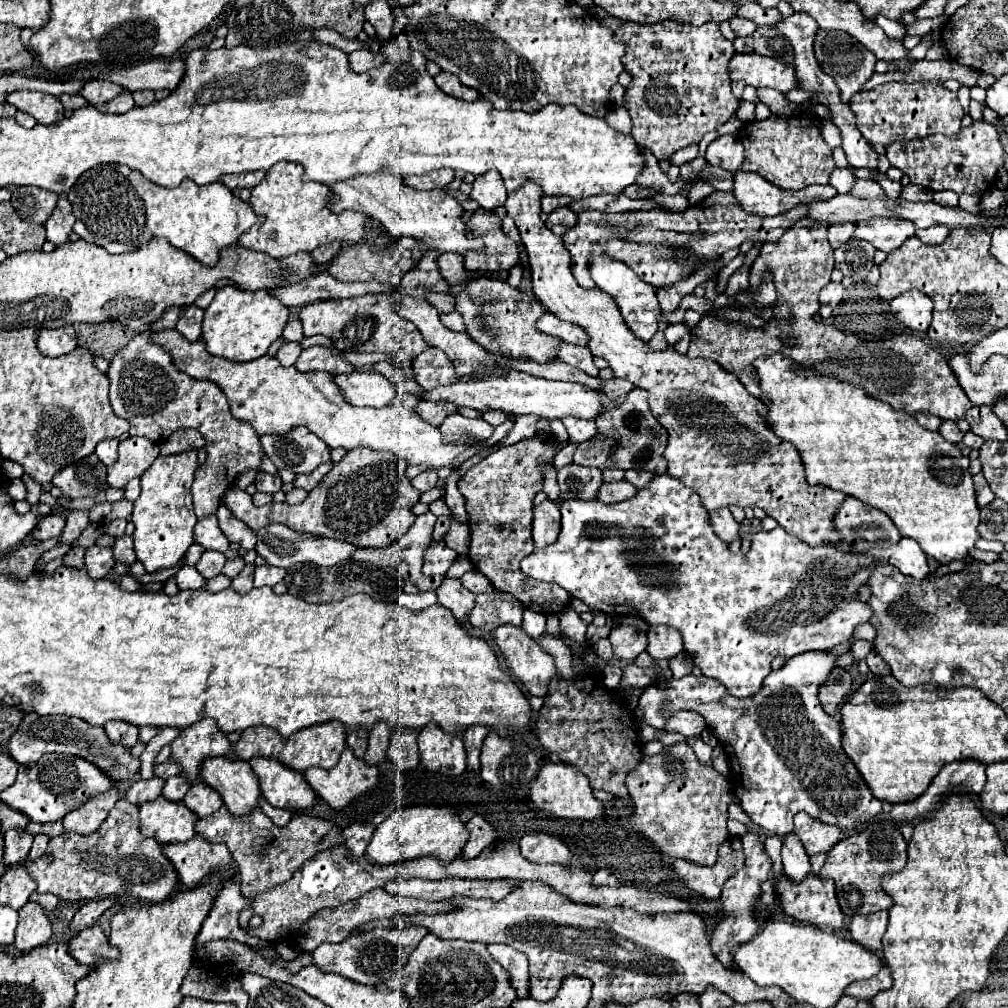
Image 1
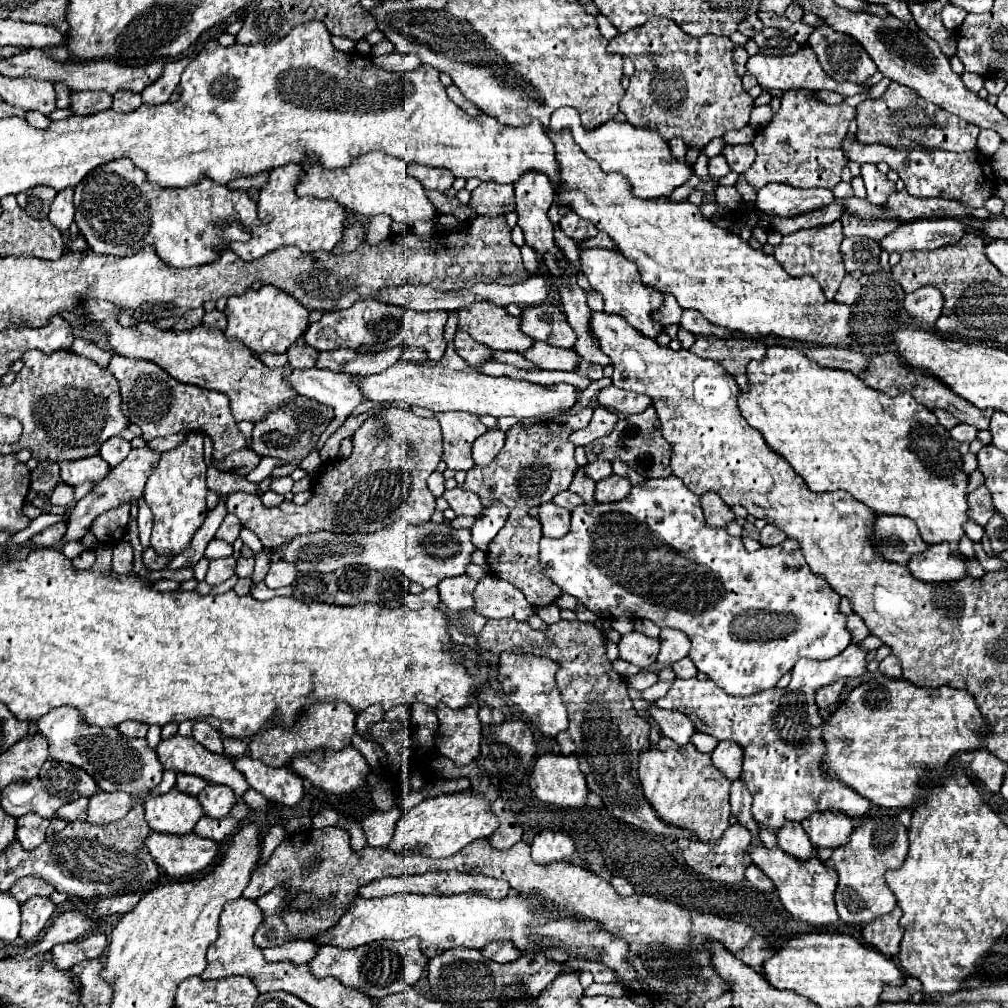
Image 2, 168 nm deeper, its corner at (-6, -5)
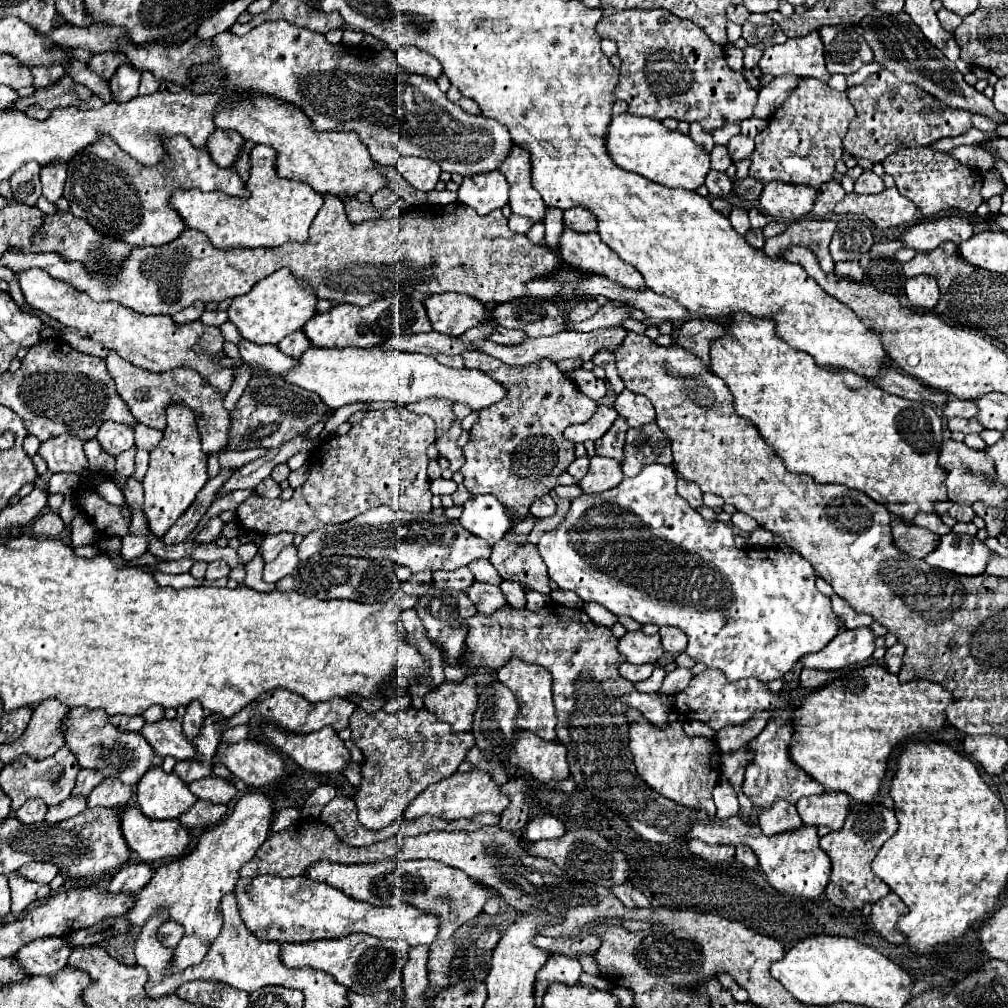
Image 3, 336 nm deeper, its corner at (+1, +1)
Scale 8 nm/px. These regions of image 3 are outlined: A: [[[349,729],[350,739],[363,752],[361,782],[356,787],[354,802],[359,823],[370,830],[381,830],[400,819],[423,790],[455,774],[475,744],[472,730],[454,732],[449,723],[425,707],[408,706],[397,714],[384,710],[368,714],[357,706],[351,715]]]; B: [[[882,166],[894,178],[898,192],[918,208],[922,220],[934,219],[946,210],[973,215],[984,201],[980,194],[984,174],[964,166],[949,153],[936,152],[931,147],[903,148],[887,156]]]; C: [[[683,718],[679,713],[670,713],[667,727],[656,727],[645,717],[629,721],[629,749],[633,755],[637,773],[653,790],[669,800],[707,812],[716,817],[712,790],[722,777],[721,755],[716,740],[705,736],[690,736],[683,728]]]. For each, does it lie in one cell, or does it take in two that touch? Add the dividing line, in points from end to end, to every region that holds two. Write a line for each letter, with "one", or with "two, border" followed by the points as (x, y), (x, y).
A: one
B: one
C: one

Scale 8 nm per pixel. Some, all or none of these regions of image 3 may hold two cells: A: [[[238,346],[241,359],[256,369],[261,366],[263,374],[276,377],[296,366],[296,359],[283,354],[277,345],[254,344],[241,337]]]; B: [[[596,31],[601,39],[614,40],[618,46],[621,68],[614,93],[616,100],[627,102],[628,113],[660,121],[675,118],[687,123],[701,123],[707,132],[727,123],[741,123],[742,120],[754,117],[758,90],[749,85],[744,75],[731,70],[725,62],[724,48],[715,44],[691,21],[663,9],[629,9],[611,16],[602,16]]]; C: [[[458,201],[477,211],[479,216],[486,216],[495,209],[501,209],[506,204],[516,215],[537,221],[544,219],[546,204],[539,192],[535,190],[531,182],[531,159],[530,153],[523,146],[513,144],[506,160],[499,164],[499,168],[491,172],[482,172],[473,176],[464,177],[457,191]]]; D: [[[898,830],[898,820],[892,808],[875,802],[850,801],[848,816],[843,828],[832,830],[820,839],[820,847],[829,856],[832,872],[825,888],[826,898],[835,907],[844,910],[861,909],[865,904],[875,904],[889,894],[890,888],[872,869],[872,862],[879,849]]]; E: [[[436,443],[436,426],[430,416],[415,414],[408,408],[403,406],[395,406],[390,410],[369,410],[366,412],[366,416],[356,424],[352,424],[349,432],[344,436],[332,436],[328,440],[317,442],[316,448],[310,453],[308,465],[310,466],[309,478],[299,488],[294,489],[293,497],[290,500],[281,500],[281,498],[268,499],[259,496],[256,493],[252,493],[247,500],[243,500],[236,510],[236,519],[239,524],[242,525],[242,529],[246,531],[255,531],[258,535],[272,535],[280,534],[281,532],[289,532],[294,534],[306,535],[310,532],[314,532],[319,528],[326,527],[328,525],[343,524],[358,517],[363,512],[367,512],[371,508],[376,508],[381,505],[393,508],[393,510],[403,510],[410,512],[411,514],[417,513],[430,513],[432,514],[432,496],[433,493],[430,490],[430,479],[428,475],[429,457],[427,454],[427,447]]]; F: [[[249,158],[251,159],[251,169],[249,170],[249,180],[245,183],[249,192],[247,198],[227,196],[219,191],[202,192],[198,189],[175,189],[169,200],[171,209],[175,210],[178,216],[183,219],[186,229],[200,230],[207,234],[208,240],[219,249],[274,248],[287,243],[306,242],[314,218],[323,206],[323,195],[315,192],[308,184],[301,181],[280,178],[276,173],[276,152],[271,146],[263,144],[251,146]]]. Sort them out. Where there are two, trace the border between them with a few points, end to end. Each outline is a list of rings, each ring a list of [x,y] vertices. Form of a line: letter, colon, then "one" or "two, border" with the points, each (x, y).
A: one
B: one
C: two, border (497, 169), (503, 174), (508, 184), (508, 203)
D: one
E: one
F: one

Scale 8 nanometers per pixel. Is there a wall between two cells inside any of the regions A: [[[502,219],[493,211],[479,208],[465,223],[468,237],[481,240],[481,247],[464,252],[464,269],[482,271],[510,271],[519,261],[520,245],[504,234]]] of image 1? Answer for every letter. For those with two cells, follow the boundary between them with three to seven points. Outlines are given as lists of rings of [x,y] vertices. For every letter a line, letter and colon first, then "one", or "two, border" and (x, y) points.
A: one

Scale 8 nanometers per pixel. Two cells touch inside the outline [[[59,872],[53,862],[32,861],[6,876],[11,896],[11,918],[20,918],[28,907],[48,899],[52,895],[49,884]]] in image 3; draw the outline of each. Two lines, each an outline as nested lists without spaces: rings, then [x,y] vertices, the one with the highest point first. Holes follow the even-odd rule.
[[[47,861],[27,862],[22,868],[19,868],[20,875],[28,880],[34,880],[36,883],[50,884],[60,872],[57,865]]]
[[[19,871],[11,872],[8,878],[8,885],[11,896],[11,918],[17,919],[25,913],[28,907],[33,906],[50,897],[51,888],[49,884],[36,883],[34,880],[28,880],[20,875]]]

